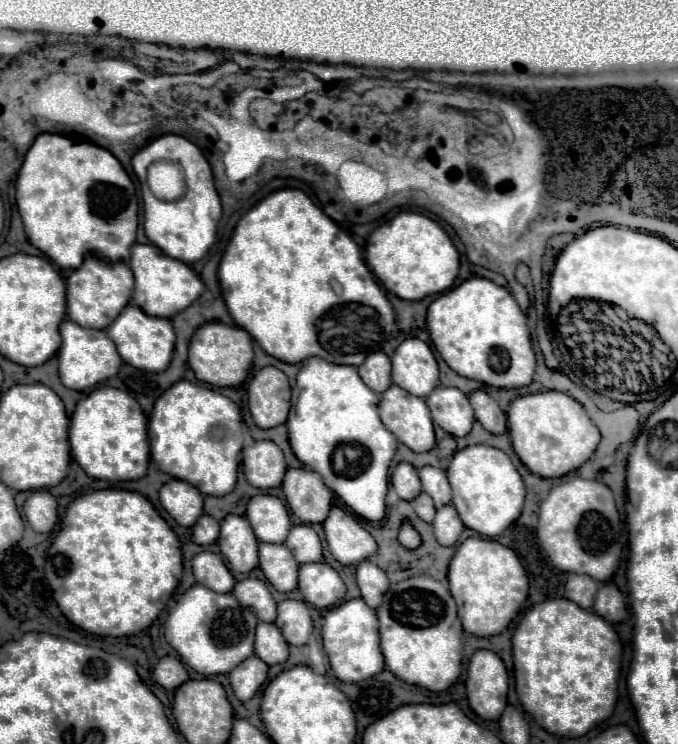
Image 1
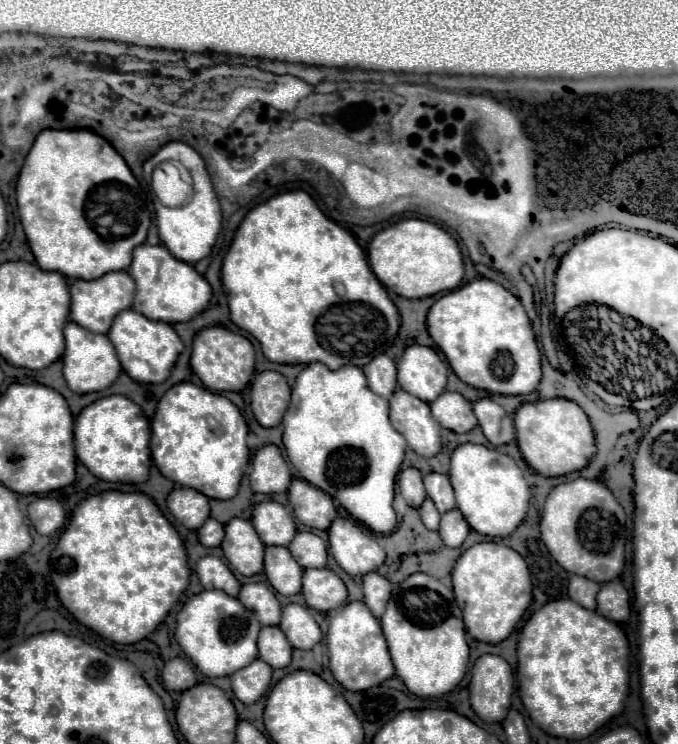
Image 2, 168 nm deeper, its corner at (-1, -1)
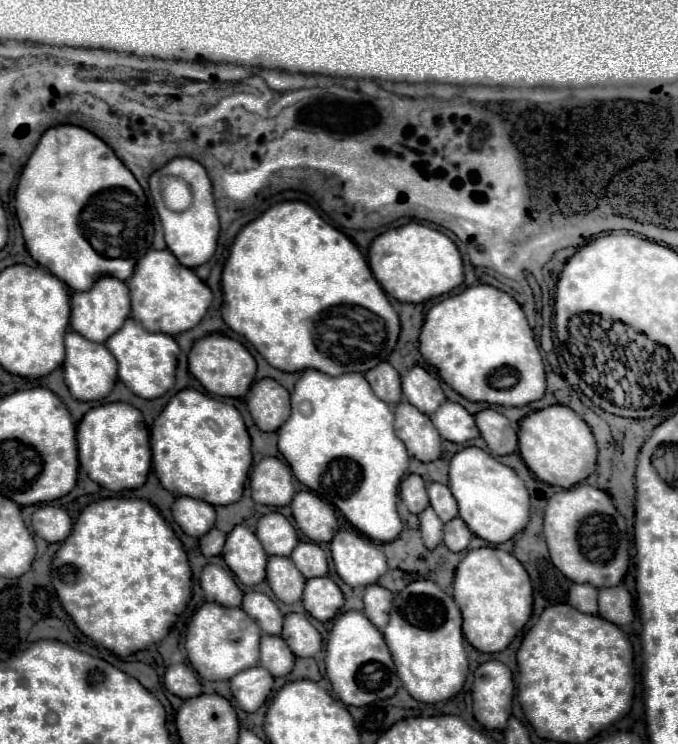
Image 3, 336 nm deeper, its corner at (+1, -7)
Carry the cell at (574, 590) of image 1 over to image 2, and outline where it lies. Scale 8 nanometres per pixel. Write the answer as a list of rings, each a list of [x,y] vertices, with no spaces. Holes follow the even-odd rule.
[[[571,576],[569,578],[567,594],[569,594],[571,600],[575,600],[577,604],[581,604],[583,608],[589,608],[589,610],[597,608],[597,602],[595,602],[597,592],[599,592],[599,584],[597,582],[587,580],[583,576]]]

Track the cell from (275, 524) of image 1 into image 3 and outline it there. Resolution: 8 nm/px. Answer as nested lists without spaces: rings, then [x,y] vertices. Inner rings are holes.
[[[269,512],[269,514],[261,516],[257,522],[257,528],[255,528],[255,534],[269,556],[271,554],[289,556],[293,552],[293,546],[297,546],[297,542],[299,542],[295,528],[279,512]]]

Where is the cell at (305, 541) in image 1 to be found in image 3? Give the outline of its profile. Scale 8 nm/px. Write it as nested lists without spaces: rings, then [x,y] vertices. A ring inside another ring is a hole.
[[[299,542],[291,554],[293,564],[305,578],[327,574],[327,556],[315,542]]]

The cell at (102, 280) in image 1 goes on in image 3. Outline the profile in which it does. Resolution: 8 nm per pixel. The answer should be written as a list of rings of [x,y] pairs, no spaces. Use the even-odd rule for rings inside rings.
[[[103,276],[95,282],[91,290],[73,292],[71,296],[71,328],[91,342],[105,342],[111,334],[115,334],[129,316],[129,288],[123,280],[113,276]]]

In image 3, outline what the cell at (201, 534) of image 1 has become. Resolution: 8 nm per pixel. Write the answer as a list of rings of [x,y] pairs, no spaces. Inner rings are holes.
[[[213,528],[213,530],[209,530],[209,534],[199,538],[199,544],[201,544],[201,552],[205,556],[219,556],[223,550],[223,544],[225,544],[225,534],[221,530]]]

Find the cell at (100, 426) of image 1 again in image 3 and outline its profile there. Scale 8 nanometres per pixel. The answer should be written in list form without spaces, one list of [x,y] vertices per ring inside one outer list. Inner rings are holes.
[[[111,402],[91,408],[77,426],[79,464],[93,482],[109,490],[141,488],[152,464],[150,430],[137,408],[125,402]]]

